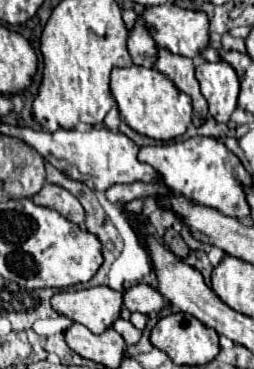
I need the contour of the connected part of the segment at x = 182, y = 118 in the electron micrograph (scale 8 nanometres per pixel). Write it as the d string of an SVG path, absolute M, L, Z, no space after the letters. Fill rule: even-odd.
M129 66L129 68L113 68L111 72L111 92L117 100L119 112L123 120L139 134L149 136L153 140L173 140L183 136L193 118L191 98L177 90L165 74L155 68L145 66Z

